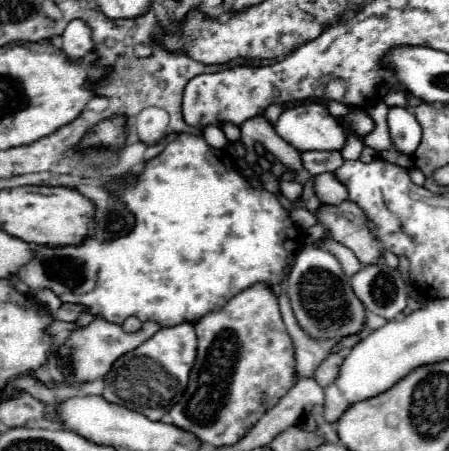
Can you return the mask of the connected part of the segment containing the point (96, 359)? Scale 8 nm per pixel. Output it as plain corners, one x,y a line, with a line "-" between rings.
97,318
97,320
93,320
89,326
71,332
71,334
67,336
65,344
59,348
59,352
61,352
63,356
71,356
75,374
73,374
69,380
65,380
65,382
61,382
61,384
57,384
57,386
71,384
71,382
89,382
89,380
103,378
103,376
111,370
113,362
115,362
119,356
123,356
125,352
129,352
129,350
141,346
141,344
143,344
145,340
149,340
159,328
161,328
161,326
159,326
157,322
145,322
145,324
141,326
141,330
137,330
137,332
133,332
133,334
127,334
127,332
123,332
123,328
121,328
119,324
111,324
111,322
103,320
103,318

